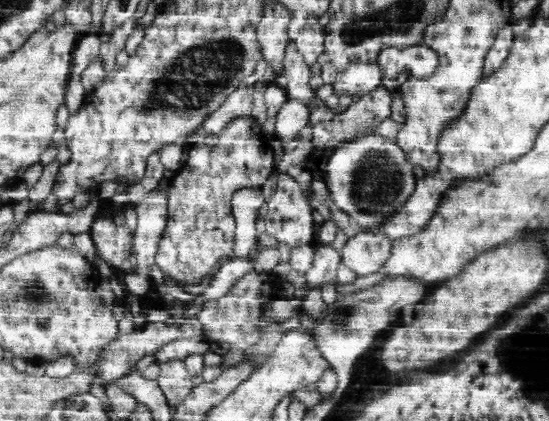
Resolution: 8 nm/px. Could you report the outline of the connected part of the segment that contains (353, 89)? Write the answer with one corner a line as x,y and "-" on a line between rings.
377,62
353,63
348,70
338,74
334,83
334,92
347,94
365,94
383,84
384,72

